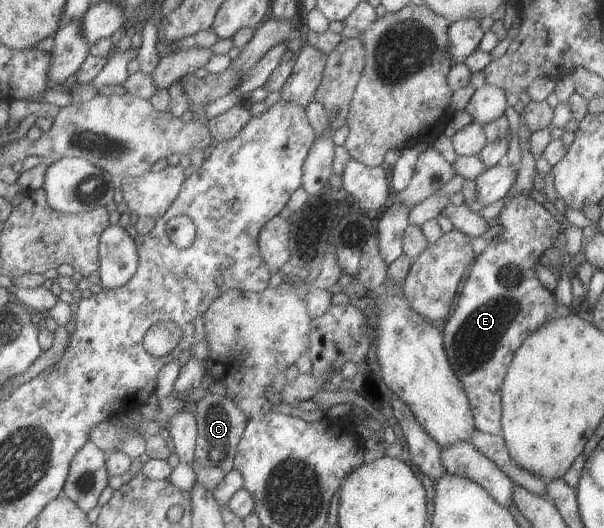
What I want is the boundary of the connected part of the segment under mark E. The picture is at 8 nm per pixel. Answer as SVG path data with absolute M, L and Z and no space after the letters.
M519 141L519 150L522 154L521 162L516 166L516 177L513 181L512 187L508 192L508 199L503 203L501 210L498 212L498 215L495 218L496 224L501 226L502 230L496 237L488 240L488 243L485 245L485 248L475 256L473 265L471 266L471 270L469 270L469 276L465 280L463 284L463 288L461 288L461 293L459 294L459 298L457 298L457 304L455 304L455 309L453 313L449 316L448 320L445 322L442 331L442 345L444 346L444 351L448 360L448 363L451 365L451 370L455 373L455 376L458 378L459 382L463 385L465 394L468 398L468 403L471 407L471 412L473 415L475 429L478 431L489 433L495 436L499 436L502 434L502 428L500 425L500 416L502 413L502 404L501 404L501 385L509 368L511 359L515 354L515 351L519 348L519 345L523 342L524 338L527 338L528 334L534 333L536 328L542 327L547 321L553 320L555 318L555 310L556 308L556 300L552 295L552 291L541 285L541 282L537 279L535 275L535 265L538 263L539 256L541 253L551 246L558 244L560 240L561 231L559 230L558 216L551 210L550 207L541 206L535 200L531 199L529 192L533 190L533 180L535 180L535 176L537 176L537 169L535 166L535 161L533 160L533 156L529 151L529 145L527 143L521 143Z

